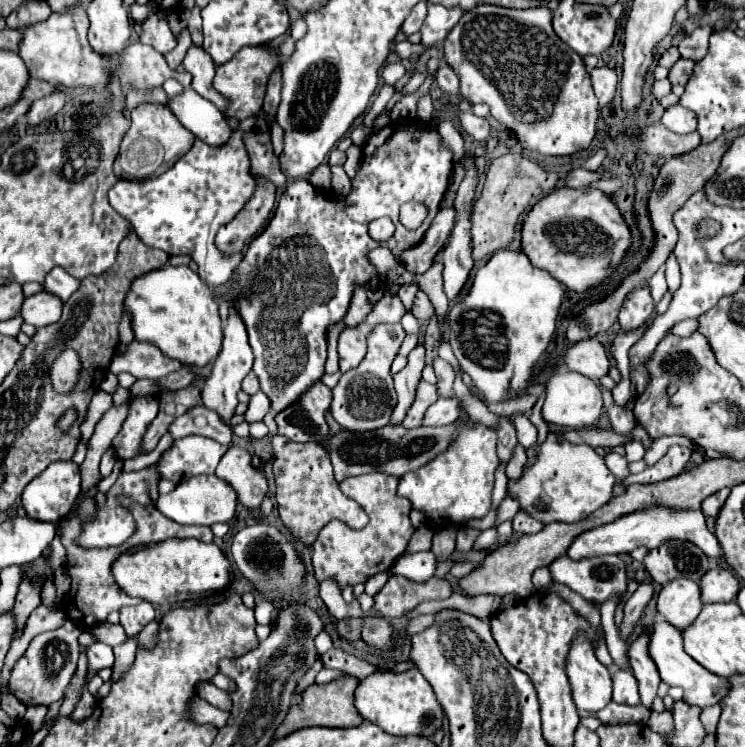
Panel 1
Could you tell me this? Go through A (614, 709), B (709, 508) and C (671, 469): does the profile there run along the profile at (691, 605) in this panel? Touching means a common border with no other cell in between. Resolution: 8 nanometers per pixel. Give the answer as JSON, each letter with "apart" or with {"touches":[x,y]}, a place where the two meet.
{"A":"apart","B":"apart","C":"apart"}

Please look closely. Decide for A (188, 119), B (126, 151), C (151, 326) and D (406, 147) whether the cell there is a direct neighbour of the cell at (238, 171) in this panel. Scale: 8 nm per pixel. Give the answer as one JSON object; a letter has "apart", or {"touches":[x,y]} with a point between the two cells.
{"A":{"touches":[212,146]},"B":{"touches":[162,172]},"C":{"touches":[203,280]},"D":{"touches":[240,262]}}

